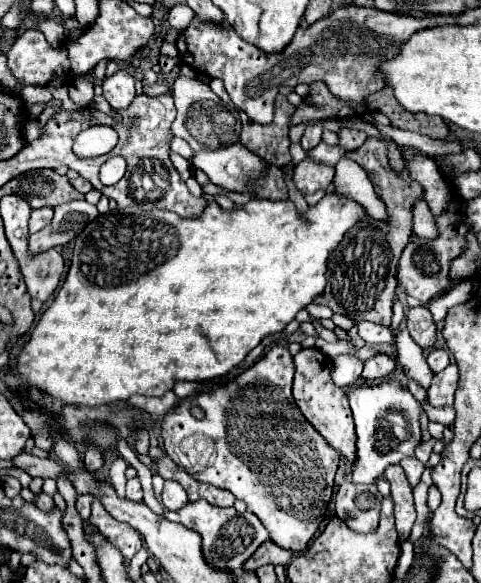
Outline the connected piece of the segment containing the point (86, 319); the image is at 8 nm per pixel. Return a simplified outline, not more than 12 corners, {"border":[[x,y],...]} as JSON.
{"border":[[111,211],[17,371],[89,407],[209,381],[367,213]]}

